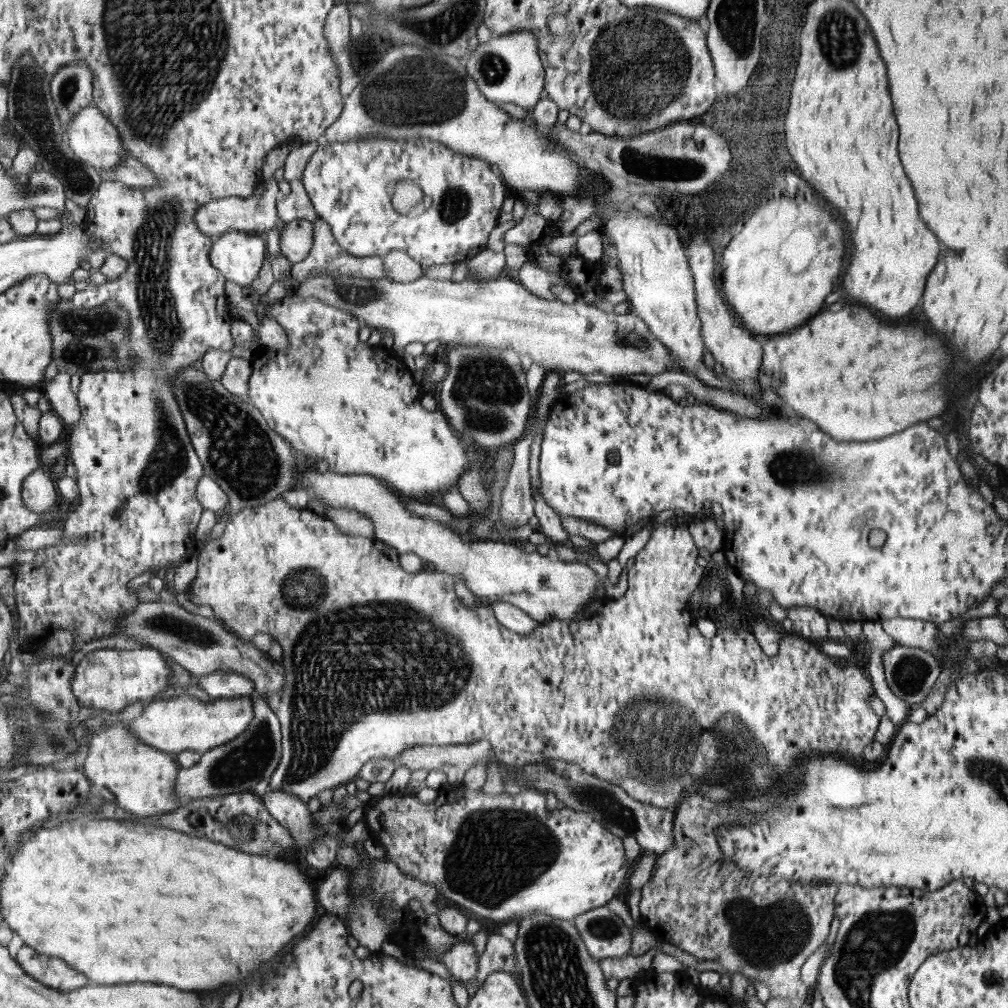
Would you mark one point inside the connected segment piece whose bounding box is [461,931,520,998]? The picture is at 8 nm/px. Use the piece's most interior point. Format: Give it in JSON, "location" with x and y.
{"location":[499,954]}

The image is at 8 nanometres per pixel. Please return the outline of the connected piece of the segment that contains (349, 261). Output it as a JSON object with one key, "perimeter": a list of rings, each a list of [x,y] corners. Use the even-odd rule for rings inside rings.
{"perimeter":[[[316,217],[313,222],[313,246],[306,259],[292,265],[291,277],[294,280],[295,287],[302,284],[314,276],[314,274],[330,274],[334,278],[364,278],[366,280],[385,278],[384,262],[378,257],[356,257],[350,255],[342,249],[338,241],[334,239],[331,226],[320,217]]]}

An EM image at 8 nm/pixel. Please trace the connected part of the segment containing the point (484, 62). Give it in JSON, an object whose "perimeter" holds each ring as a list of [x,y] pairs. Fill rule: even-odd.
{"perimeter":[[[516,31],[502,36],[493,34],[488,42],[478,43],[476,50],[470,53],[468,76],[475,80],[488,100],[496,104],[510,102],[528,110],[538,103],[546,83],[546,68],[542,68],[538,45],[537,36],[530,31]]]}

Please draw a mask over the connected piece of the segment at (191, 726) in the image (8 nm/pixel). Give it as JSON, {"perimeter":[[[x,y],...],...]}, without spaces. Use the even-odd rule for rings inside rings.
{"perimeter":[[[193,695],[166,696],[146,704],[139,718],[128,722],[128,730],[140,742],[178,755],[185,751],[195,751],[201,756],[214,748],[238,739],[254,719],[254,697],[218,697],[208,703]]]}

